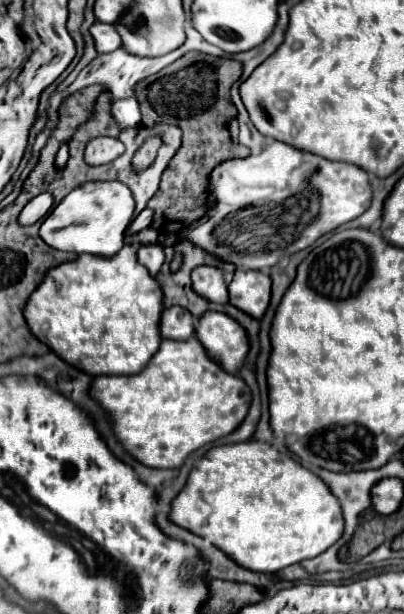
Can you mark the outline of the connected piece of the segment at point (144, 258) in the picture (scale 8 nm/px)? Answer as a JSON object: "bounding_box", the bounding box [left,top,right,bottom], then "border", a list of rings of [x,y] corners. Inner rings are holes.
{"bounding_box":[137,245,161,277],"border":[[[141,245],[137,249],[137,259],[155,277],[161,267],[161,247],[159,245]]]}

